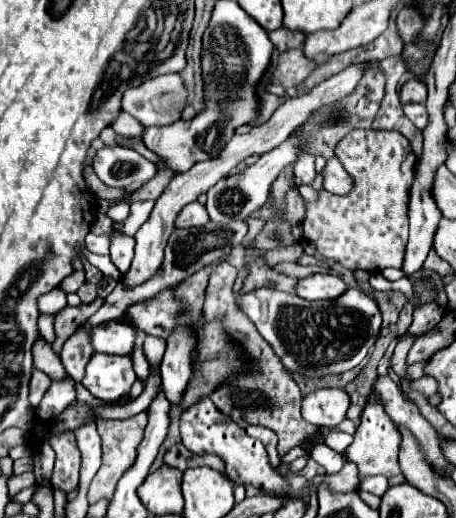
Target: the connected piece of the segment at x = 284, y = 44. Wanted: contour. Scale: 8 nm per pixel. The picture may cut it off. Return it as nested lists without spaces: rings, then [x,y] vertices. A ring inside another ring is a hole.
[[[279,28],[279,30],[269,32],[269,38],[271,38],[271,42],[279,54],[285,50],[291,50],[291,48],[301,48],[301,44],[305,42],[305,34],[291,32],[287,28]]]

